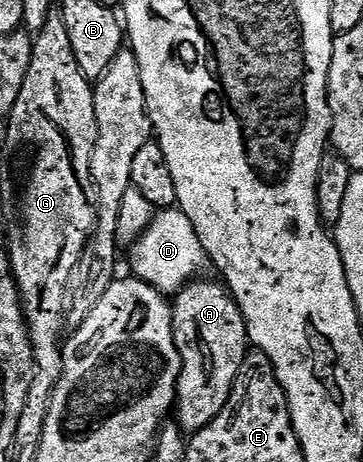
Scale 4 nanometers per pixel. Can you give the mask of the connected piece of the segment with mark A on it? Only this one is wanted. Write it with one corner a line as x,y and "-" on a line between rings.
207,280
188,282
173,298
173,321
176,335
181,336
177,345
179,358
183,361
183,367
179,370
179,382
175,385
173,418
179,429
187,436
205,429
223,411
239,375
239,365
249,352
247,325
239,305
218,281
217,283
203,281

